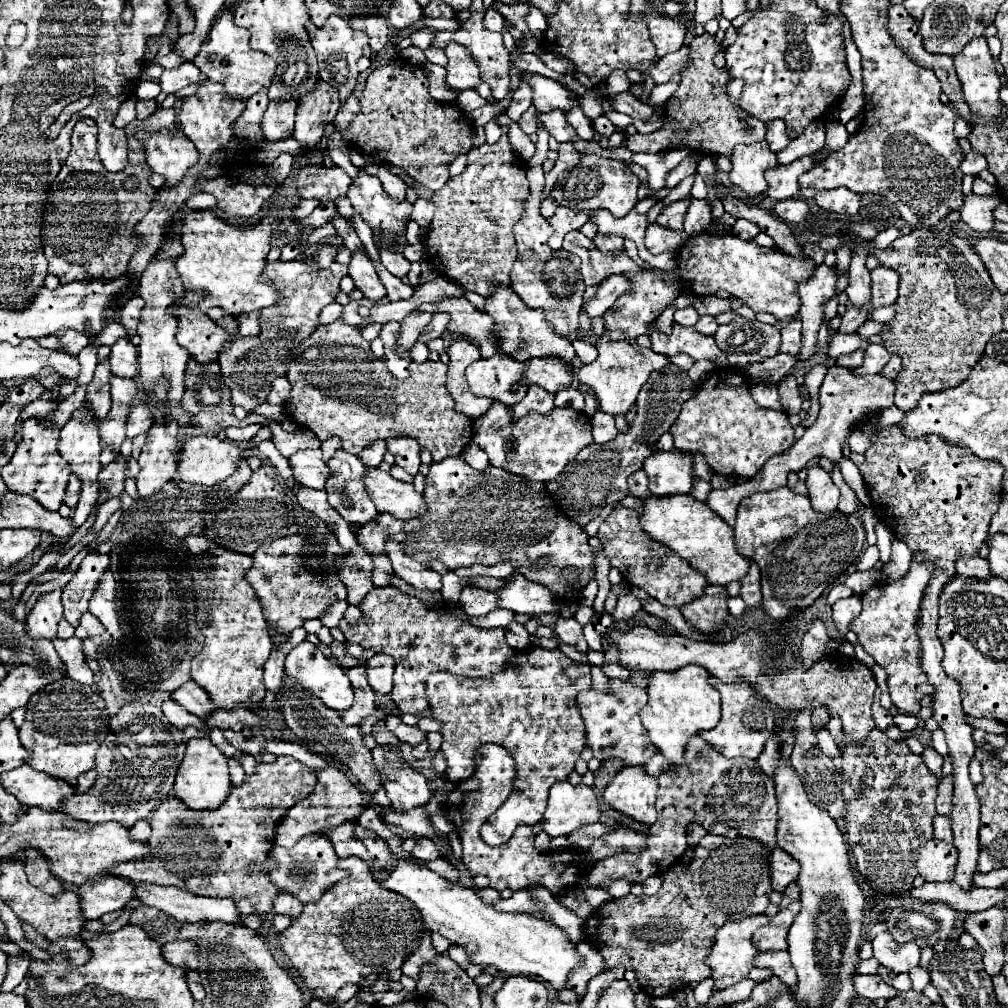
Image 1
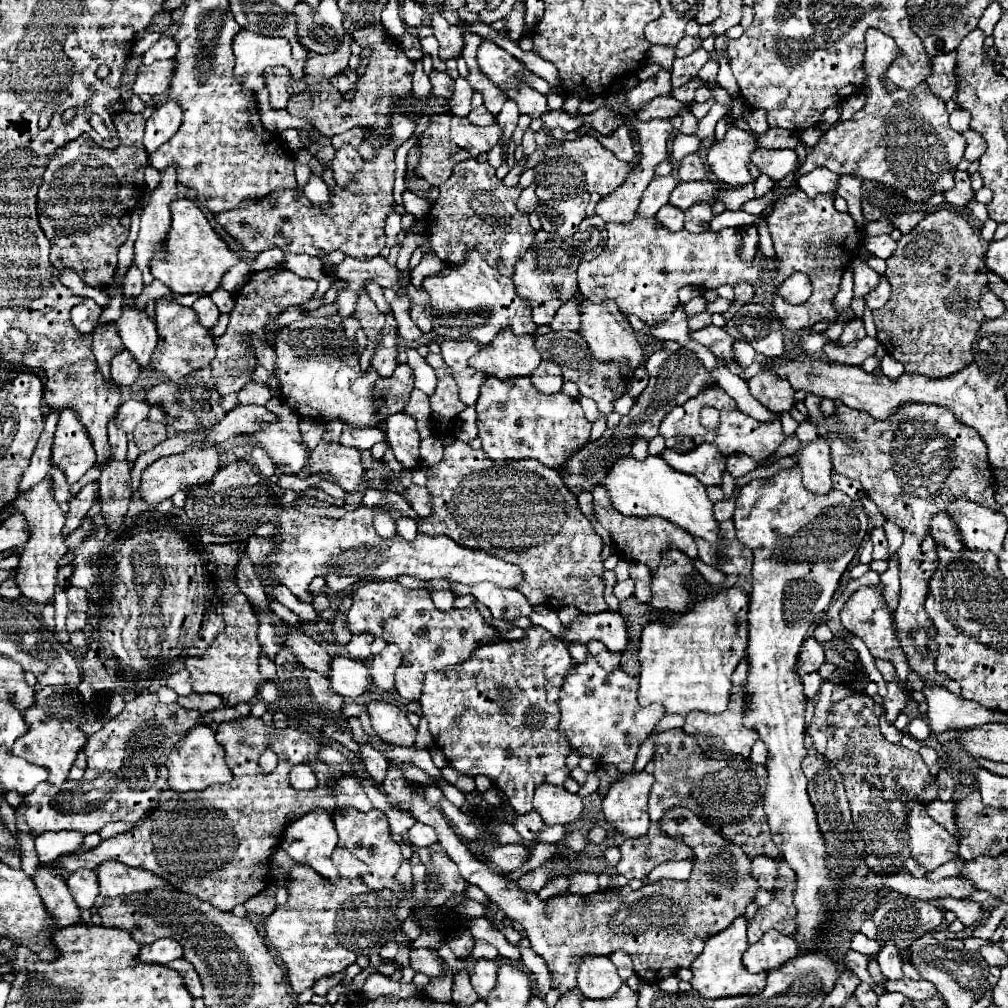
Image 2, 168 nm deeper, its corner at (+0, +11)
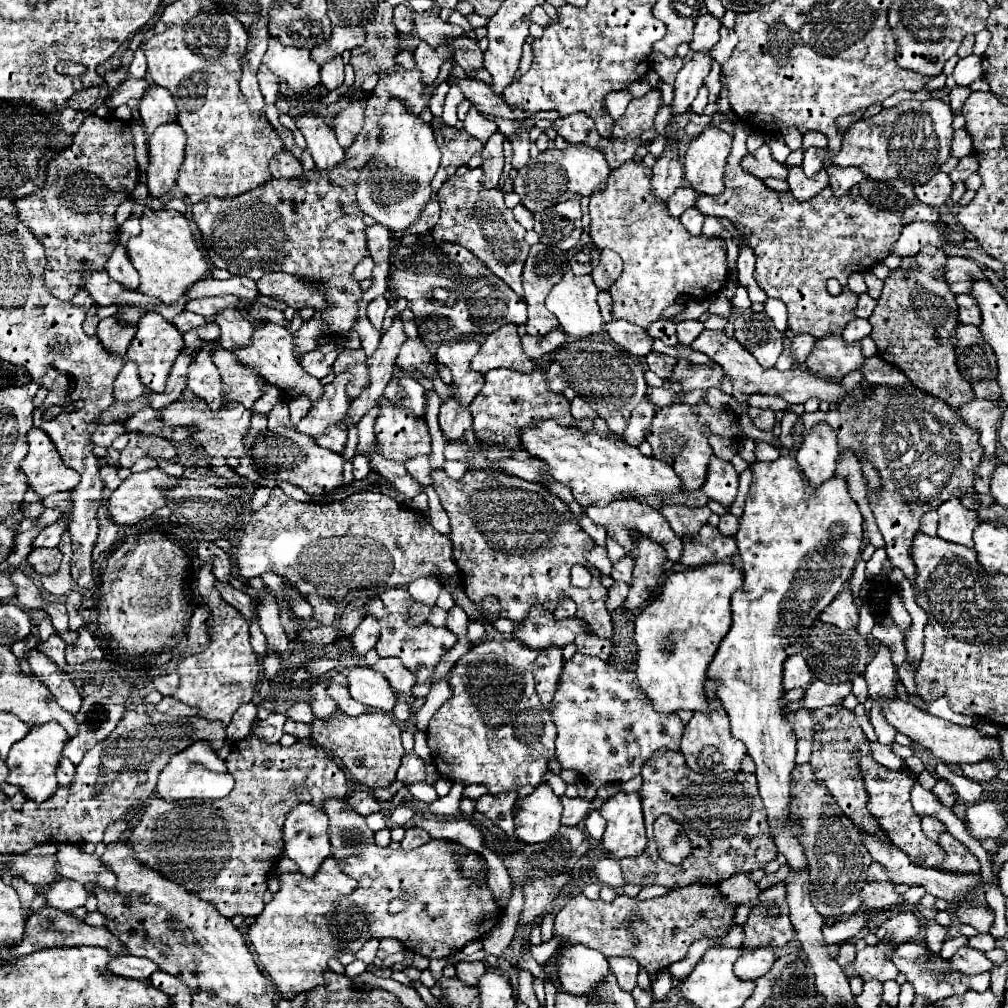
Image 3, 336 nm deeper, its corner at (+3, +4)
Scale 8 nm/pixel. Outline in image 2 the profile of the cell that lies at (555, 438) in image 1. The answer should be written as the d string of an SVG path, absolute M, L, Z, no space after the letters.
M488 375L480 387L476 415L478 437L490 459L536 459L550 469L558 469L568 453L584 445L592 429L576 399L562 391L544 395L532 385L530 377L498 381L498 377Z

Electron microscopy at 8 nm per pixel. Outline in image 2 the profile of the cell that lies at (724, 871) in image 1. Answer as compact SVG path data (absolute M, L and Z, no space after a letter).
M420 789L412 795L410 811L414 813L414 817L420 823L426 823L426 825L436 829L440 845L444 847L448 857L458 865L460 875L468 883L472 883L472 885L480 887L482 891L486 891L486 895L498 905L498 909L502 909L510 919L518 921L524 927L524 931L528 933L528 939L532 943L532 949L536 951L536 955L540 955L546 961L548 971L552 973L552 989L556 989L560 993L560 997L566 995L570 989L576 989L574 981L576 981L578 965L580 965L584 953L610 955L616 949L624 949L624 951L630 953L630 957L634 961L636 975L644 983L654 983L654 985L660 979L674 975L678 969L690 967L692 961L702 953L704 941L710 935L716 935L716 933L728 929L730 923L744 913L748 903L752 903L754 893L758 889L758 883L750 875L750 859L748 859L748 871L742 873L740 867L738 867L742 851L738 847L734 847L728 839L720 837L718 833L714 835L714 831L710 831L710 827L706 823L702 823L694 813L690 813L690 811L686 811L682 807L672 809L670 813L664 813L664 821L660 823L660 829L662 829L662 833L666 833L670 837L680 837L686 845L692 847L692 851L696 853L692 875L698 875L698 877L692 877L692 879L686 879L686 881L660 879L660 881L656 881L652 885L646 885L646 887L642 887L638 891L634 891L630 885L626 885L626 887L596 891L596 893L590 893L590 895L558 895L558 897L550 897L548 901L542 901L536 893L520 891L518 885L514 881L510 881L506 875L494 873L494 869L490 869L478 857L474 857L472 851L464 845L464 841L454 833L454 829L450 827L450 823L442 815L442 811L432 809L426 803L424 793Z

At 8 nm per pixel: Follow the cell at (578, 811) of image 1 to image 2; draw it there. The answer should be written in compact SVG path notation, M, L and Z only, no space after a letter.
M542 783L534 791L534 811L546 825L568 825L582 813L582 799L568 793L562 785Z

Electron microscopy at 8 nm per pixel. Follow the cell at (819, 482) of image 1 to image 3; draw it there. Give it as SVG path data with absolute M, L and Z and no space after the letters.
M819 424L819 428L813 428L813 432L803 440L795 458L809 484L817 488L835 474L837 454L835 432L827 428L827 424Z

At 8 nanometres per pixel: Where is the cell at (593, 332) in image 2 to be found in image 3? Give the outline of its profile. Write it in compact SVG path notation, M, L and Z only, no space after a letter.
M567 270L563 274L563 280L551 290L545 306L551 314L557 316L561 328L573 336L573 338L587 338L587 336L597 336L603 332L605 320L599 312L599 304L597 304L597 294L599 288L595 286L591 276L575 276L571 270Z

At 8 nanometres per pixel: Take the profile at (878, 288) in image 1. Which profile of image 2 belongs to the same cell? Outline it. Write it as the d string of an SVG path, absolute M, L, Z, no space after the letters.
M882 277L880 285L864 297L866 299L866 307L872 309L872 311L874 309L880 309L888 301L888 297L890 297L890 283L886 281L886 277Z

